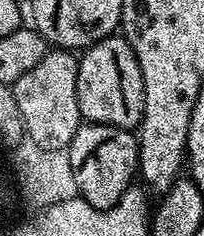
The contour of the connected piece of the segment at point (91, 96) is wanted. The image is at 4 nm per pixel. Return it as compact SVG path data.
M110 37L84 48L77 60L77 100L85 123L137 129L145 108L143 73L139 61L124 37Z

